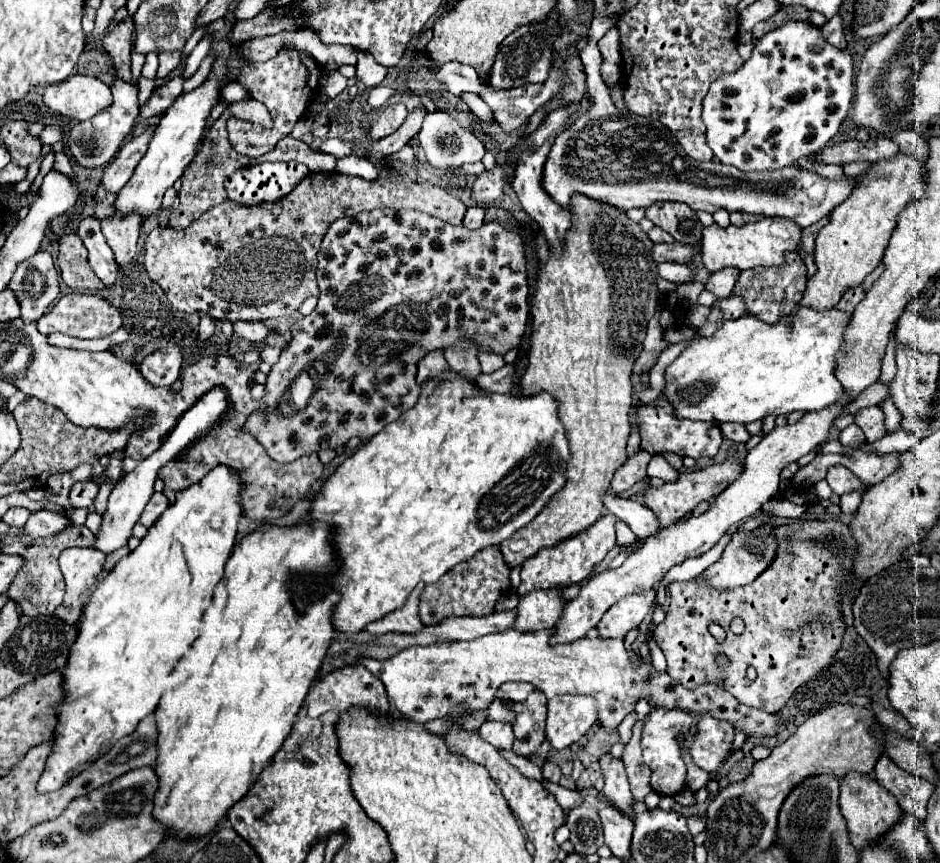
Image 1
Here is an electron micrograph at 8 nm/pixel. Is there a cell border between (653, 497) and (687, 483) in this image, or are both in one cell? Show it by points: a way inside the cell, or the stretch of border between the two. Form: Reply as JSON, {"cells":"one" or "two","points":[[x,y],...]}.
{"cells":"one","points":[[670,489]]}

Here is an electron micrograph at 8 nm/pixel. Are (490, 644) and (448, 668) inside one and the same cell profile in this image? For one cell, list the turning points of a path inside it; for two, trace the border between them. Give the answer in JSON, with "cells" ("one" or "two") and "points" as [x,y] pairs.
{"cells":"one","points":[[474,664]]}

